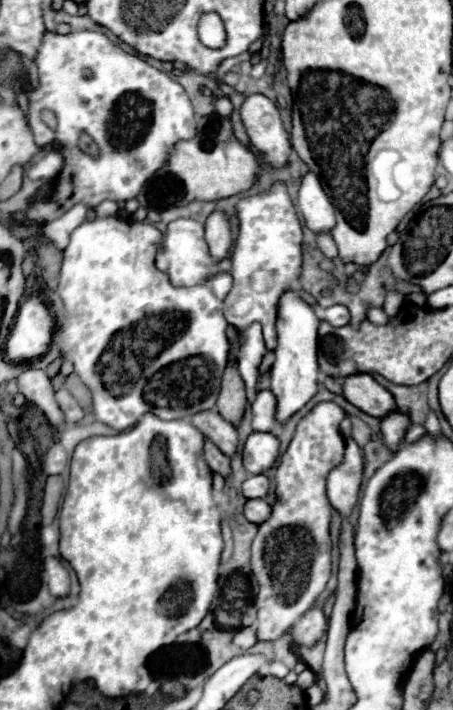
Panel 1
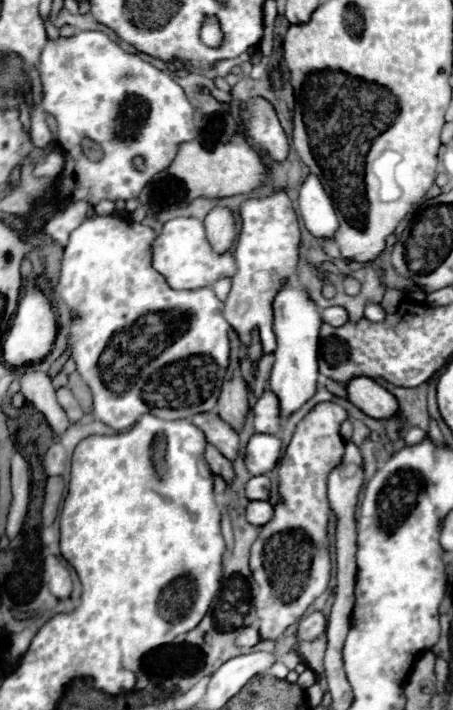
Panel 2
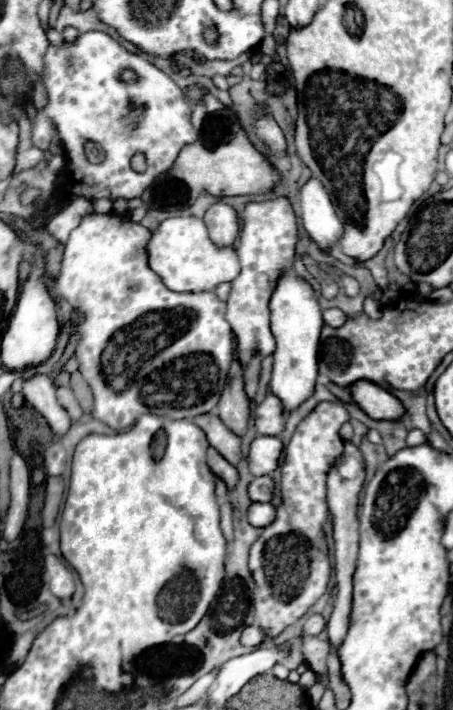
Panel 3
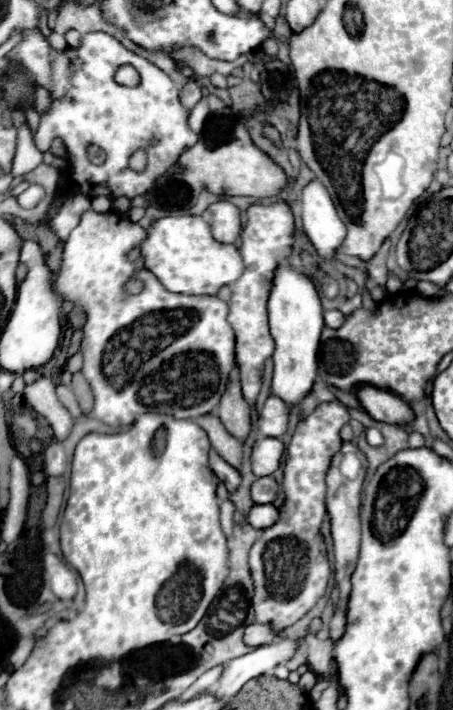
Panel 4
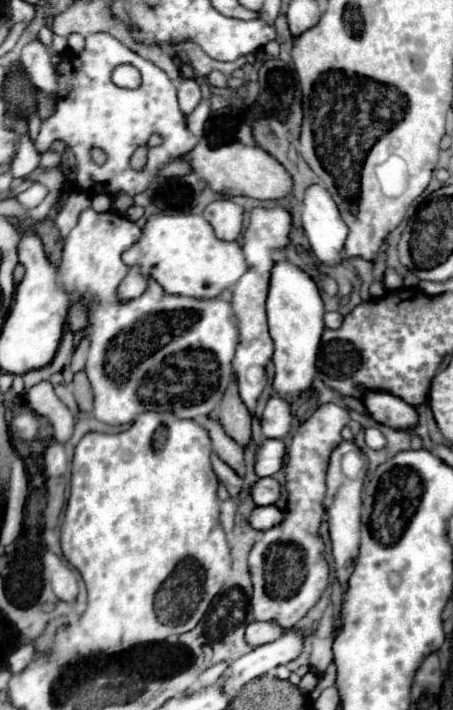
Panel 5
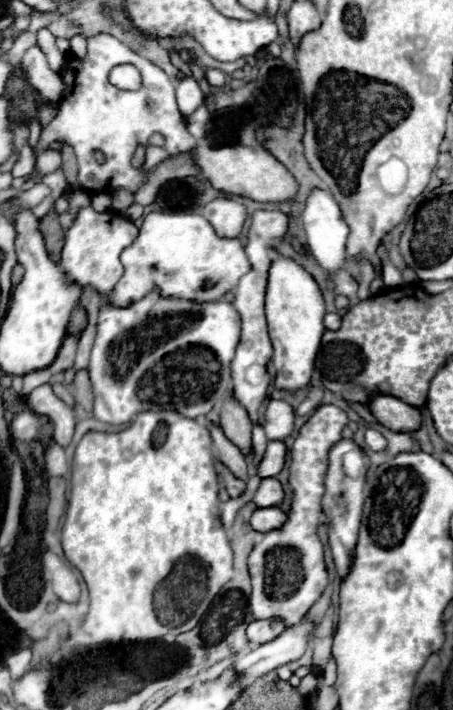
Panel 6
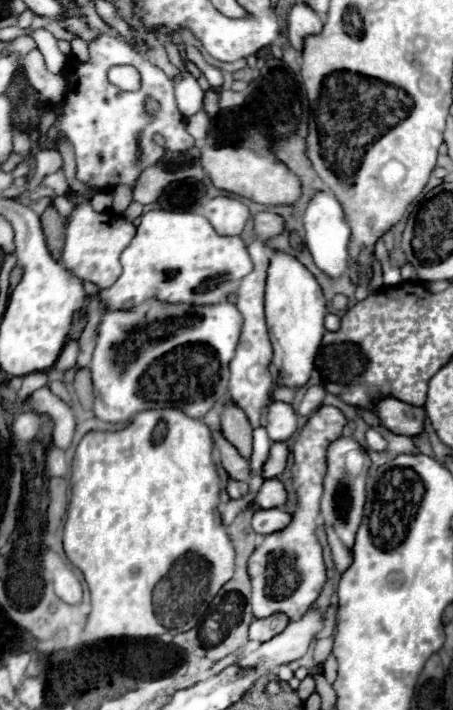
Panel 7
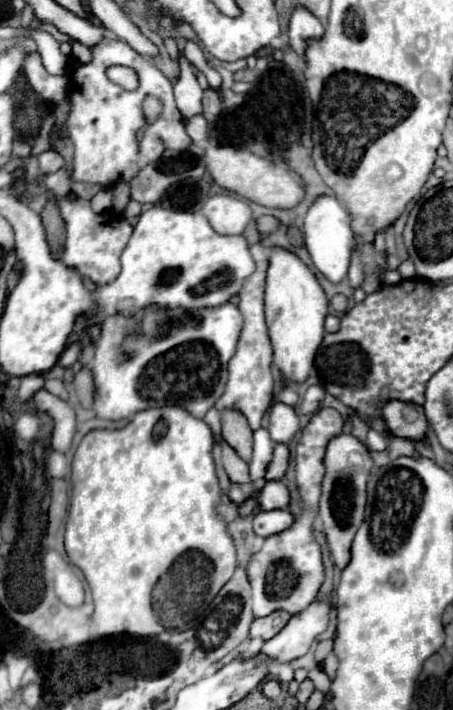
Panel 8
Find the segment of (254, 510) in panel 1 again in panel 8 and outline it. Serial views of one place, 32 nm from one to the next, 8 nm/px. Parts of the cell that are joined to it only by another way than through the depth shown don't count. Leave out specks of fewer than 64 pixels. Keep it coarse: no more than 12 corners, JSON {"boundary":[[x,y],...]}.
{"boundary":[[260,510],[252,526],[258,536],[284,532],[294,516],[288,510]]}

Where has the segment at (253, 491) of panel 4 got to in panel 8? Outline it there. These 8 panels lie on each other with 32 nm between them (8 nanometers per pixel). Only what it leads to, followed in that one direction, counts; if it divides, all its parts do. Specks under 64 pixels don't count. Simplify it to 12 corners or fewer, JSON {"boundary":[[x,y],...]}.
{"boundary":[[270,480],[258,492],[258,506],[284,510],[290,492],[280,480]]}

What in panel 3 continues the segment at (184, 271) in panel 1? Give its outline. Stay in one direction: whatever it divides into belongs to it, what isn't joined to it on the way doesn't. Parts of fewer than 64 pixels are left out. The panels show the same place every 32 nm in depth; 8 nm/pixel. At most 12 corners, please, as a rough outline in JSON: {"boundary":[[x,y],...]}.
{"boundary":[[194,216],[164,220],[150,268],[176,292],[214,290],[240,272]]}

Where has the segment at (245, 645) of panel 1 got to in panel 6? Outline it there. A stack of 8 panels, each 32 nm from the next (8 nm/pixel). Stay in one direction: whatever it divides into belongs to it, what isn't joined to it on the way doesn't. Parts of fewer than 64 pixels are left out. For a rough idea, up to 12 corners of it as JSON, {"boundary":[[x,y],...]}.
{"boundary":[[254,620],[248,640],[266,644],[284,632],[282,620]]}

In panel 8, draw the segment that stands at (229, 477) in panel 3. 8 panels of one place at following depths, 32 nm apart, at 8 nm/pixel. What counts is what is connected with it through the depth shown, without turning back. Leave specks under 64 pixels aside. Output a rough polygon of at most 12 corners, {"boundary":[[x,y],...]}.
{"boundary":[[230,484],[228,496],[232,502],[256,498],[252,484]]}

